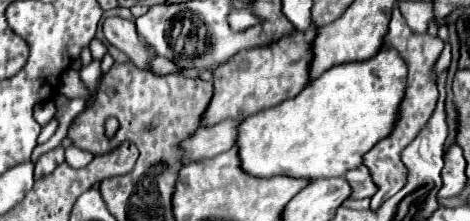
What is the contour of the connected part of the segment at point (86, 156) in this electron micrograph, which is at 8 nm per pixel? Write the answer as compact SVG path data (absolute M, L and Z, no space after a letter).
M70 146L65 150L65 162L75 169L85 167L92 161L94 155L88 151Z

